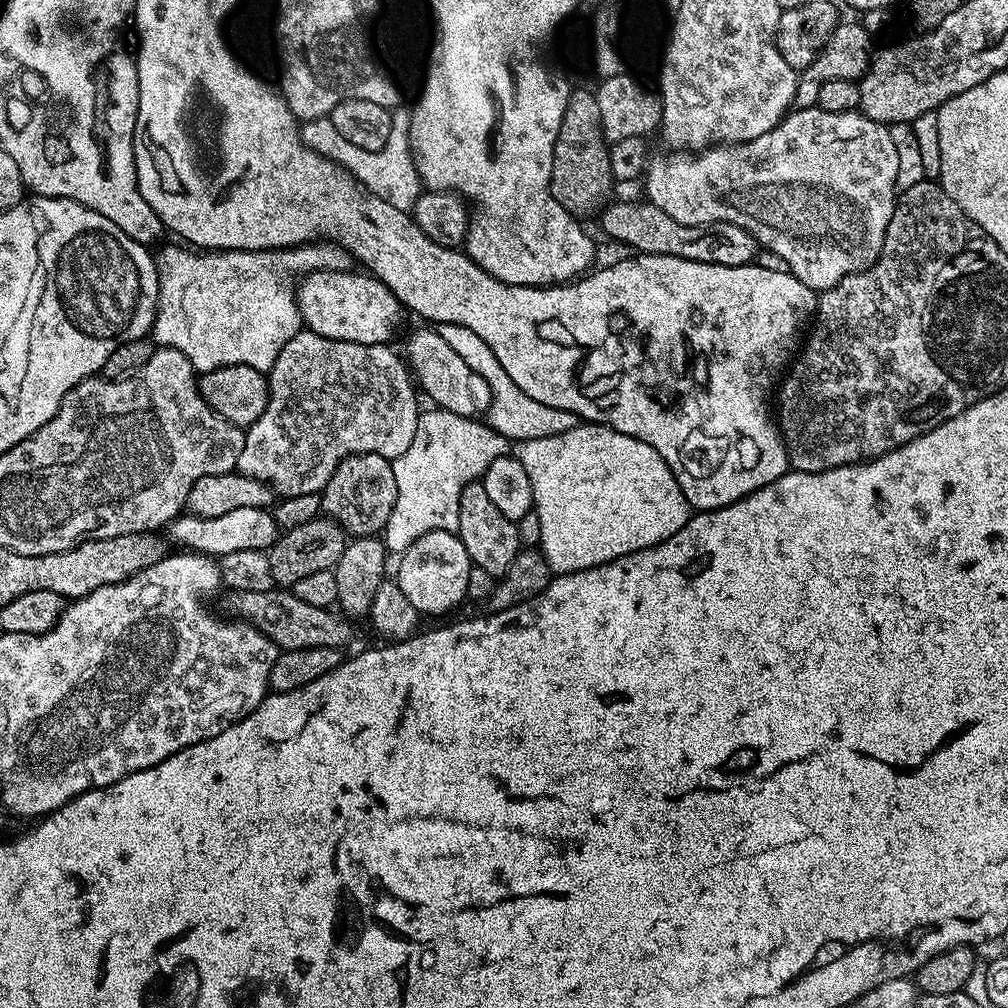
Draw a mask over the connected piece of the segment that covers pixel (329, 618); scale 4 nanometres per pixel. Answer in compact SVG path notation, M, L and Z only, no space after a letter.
M273 590L270 592L233 592L225 598L224 604L229 608L233 617L239 618L243 623L257 628L270 642L274 642L277 649L289 652L302 650L310 646L330 646L331 648L347 649L348 639L352 636L353 621L332 608L319 608L310 606L310 602L302 602L291 590Z

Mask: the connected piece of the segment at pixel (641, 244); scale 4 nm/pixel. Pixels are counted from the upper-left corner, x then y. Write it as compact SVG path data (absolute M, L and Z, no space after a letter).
M628 200L609 202L599 209L600 228L612 240L620 244L629 244L640 254L666 254L674 258L686 258L690 262L706 262L718 266L742 266L755 261L758 245L742 226L730 222L714 222L702 226L686 226L674 222L670 214L658 210L658 206L641 202L631 204Z

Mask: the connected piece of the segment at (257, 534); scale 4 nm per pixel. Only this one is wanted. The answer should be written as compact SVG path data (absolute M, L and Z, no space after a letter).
M243 508L230 510L230 514L221 514L218 518L198 518L181 514L167 525L167 539L173 540L184 550L219 558L234 550L268 550L278 537L278 527L271 511L263 508Z

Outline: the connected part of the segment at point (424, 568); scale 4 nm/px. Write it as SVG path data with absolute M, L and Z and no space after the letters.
M442 530L426 533L410 545L399 560L400 565L394 573L396 584L425 617L440 616L465 603L470 570L474 565L457 533Z

